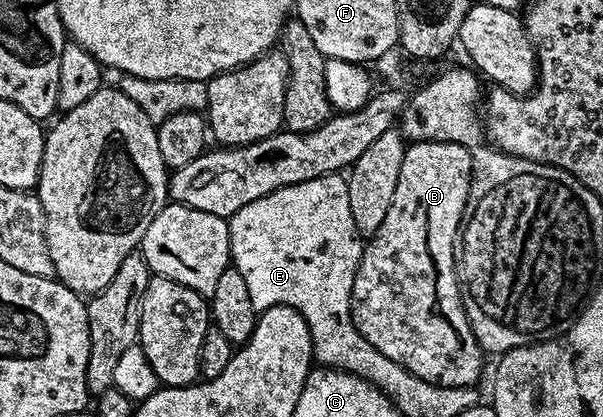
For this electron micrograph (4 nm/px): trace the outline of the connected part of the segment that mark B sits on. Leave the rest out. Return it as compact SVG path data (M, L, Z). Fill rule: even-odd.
M434 139L410 142L405 149L402 168L399 172L398 185L395 188L391 207L387 210L387 217L384 218L378 231L370 236L364 244L361 252L361 260L359 261L359 269L355 273L355 285L351 289L351 305L349 306L349 312L353 318L355 329L359 333L363 333L365 340L371 345L375 345L375 349L379 349L379 353L383 353L383 357L395 361L395 365L403 365L403 369L415 373L415 377L419 377L431 385L472 387L478 382L476 379L480 377L481 366L484 365L486 359L479 345L479 341L471 329L471 321L467 317L465 306L461 300L461 287L457 284L457 261L455 252L459 242L459 232L467 214L465 206L467 205L469 186L472 180L473 153L469 148L459 145L458 143L444 143L443 141L435 141Z

